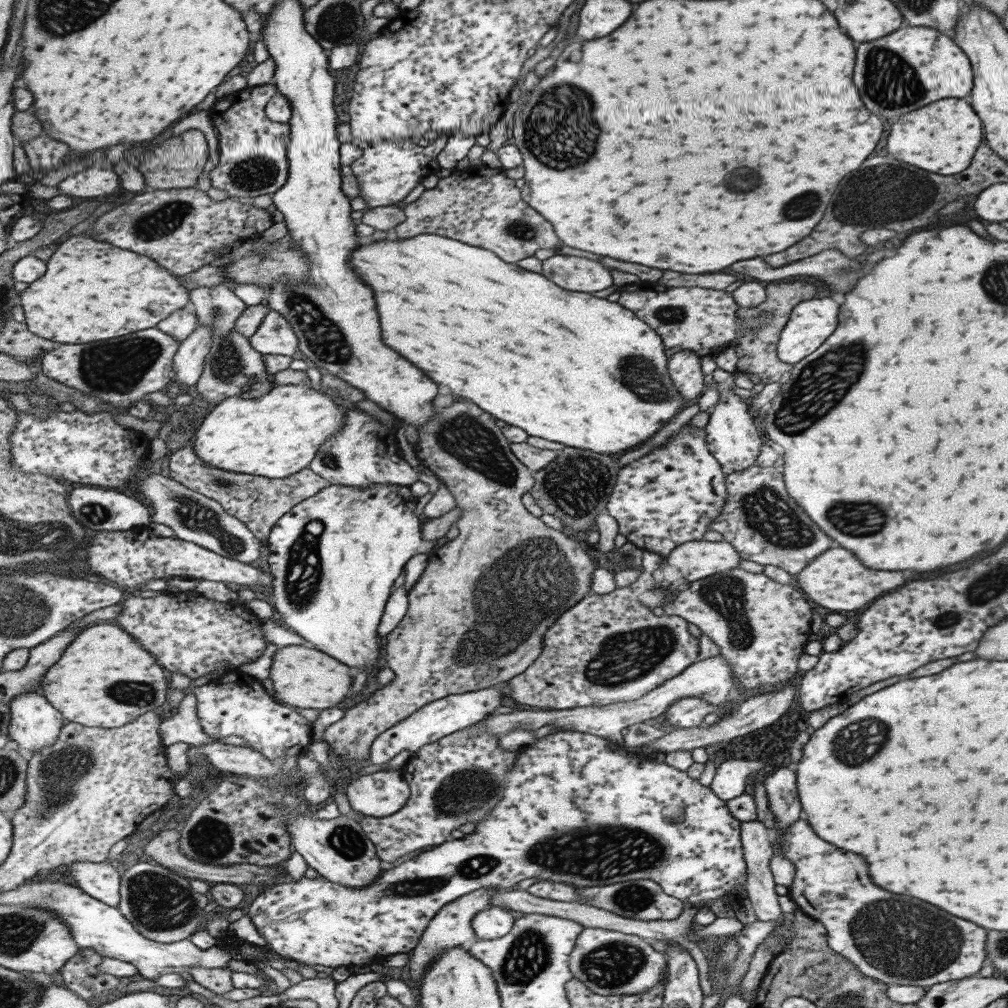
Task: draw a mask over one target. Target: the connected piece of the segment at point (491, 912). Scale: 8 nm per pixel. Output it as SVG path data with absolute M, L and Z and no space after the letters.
M492 906L485 911L474 914L470 920L470 925L476 939L492 940L508 934L513 921L511 912Z

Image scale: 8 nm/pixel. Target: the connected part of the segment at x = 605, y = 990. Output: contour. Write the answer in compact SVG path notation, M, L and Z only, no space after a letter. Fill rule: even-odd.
M583 927L569 954L569 973L599 996L641 994L668 976L666 957L653 951L648 940L587 927Z

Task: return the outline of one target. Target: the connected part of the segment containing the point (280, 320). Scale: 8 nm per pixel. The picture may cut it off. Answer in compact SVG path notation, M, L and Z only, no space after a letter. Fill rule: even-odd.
M269 310L263 318L259 330L248 338L262 354L282 354L295 356L299 350L299 337L289 321L276 310Z

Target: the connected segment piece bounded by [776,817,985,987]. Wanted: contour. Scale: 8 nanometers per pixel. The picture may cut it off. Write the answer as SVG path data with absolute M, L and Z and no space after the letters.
M802 817L784 828L782 837L776 846L778 846L782 857L791 862L794 868L793 880L788 888L787 895L791 896L792 901L803 914L806 914L811 920L815 920L822 925L822 928L825 929L826 945L829 946L830 951L843 956L865 977L873 978L886 985L897 986L898 984L911 984L918 987L928 987L941 982L963 980L963 978L969 978L972 977L973 974L978 974L985 960L985 953L983 952L985 946L985 930L983 930L983 928L979 928L979 926L975 926L975 924L971 924L971 922L965 922L965 920L961 920L961 918L953 918L951 914L945 914L943 910L939 910L939 908L935 908L935 906L931 906L931 904L927 904L927 902L921 902L921 900L917 900L917 898L911 898L911 896L897 896L897 894L889 894L889 892L881 890L879 886L875 886L875 884L871 882L863 858L859 858L859 856L855 856L855 854L849 854L849 852L843 852L843 850L837 850L835 846L829 846L829 842L819 840L819 838L813 834L813 829Z

